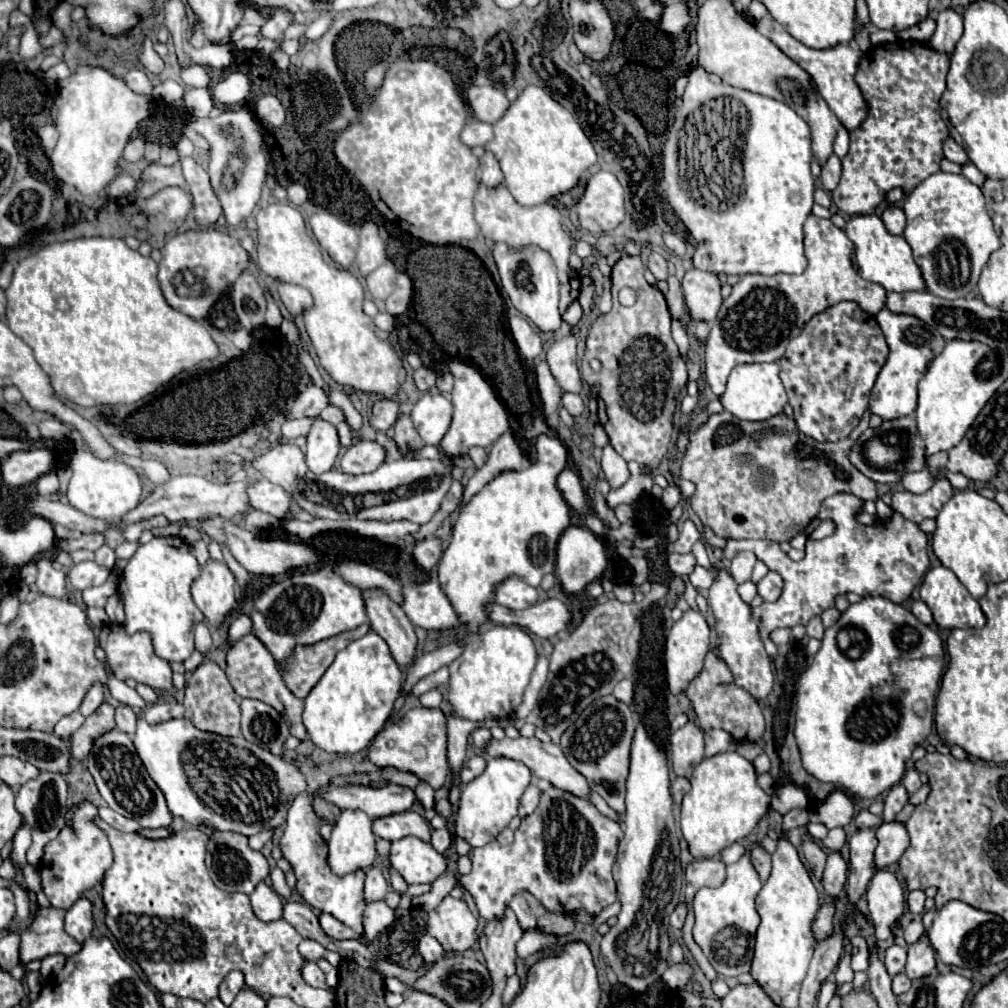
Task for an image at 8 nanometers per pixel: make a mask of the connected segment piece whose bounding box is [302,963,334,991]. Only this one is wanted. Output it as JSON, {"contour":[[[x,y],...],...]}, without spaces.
{"contour":[[[306,963],[304,969],[302,969],[302,977],[308,985],[312,987],[318,987],[318,989],[328,989],[328,991],[334,991],[334,987],[326,985],[326,979],[324,979],[324,973],[320,971],[320,967],[316,963]]]}

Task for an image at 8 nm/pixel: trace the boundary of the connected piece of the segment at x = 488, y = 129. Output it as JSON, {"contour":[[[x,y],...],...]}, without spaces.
{"contour":[[[470,121],[466,123],[464,131],[462,131],[462,141],[470,147],[476,147],[476,145],[486,145],[494,139],[494,131],[492,131],[492,125],[490,123],[484,123],[484,121]]]}

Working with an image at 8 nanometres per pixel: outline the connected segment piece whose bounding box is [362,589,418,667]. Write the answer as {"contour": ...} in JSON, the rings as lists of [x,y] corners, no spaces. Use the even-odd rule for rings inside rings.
{"contour":[[[364,589],[362,597],[366,603],[366,615],[372,623],[372,631],[388,643],[390,653],[400,667],[410,665],[418,641],[414,625],[408,621],[406,613],[382,589]]]}

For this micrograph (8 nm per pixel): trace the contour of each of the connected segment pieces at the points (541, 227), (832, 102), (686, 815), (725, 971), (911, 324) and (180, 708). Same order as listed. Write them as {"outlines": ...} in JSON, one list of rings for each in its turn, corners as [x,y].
{"outlines":[[[[484,185],[478,187],[476,199],[474,199],[474,209],[476,209],[476,221],[482,229],[482,235],[490,239],[492,243],[506,243],[512,249],[522,249],[528,245],[538,245],[540,249],[548,251],[550,257],[554,259],[554,265],[558,269],[558,279],[560,279],[560,311],[564,313],[566,307],[578,299],[580,293],[580,283],[578,275],[570,269],[568,257],[572,253],[572,239],[568,233],[562,229],[562,215],[560,211],[550,205],[536,205],[536,207],[522,207],[514,201],[514,197],[508,193],[506,187],[500,189],[484,189]]],[[[770,15],[762,17],[760,21],[756,21],[756,29],[766,35],[780,51],[784,51],[792,61],[796,61],[804,71],[810,73],[818,93],[824,97],[824,101],[828,103],[828,107],[834,111],[834,115],[840,119],[840,123],[848,129],[854,131],[862,125],[862,121],[868,115],[868,105],[862,97],[860,87],[854,81],[854,73],[858,69],[858,61],[860,61],[860,51],[852,49],[848,43],[840,43],[828,49],[810,49],[806,45],[802,45],[800,41],[796,41],[788,31],[782,29],[782,25],[778,21],[774,21]]],[[[736,751],[702,759],[692,773],[692,789],[680,805],[680,829],[688,843],[688,851],[700,857],[716,857],[724,847],[752,833],[756,823],[770,809],[770,795],[756,785],[754,765]]],[[[746,853],[736,863],[726,865],[726,881],[720,887],[704,887],[694,895],[694,941],[700,945],[702,953],[708,957],[710,965],[718,971],[718,975],[738,977],[750,971],[750,961],[754,953],[754,933],[760,923],[754,901],[760,889],[762,883],[750,863],[750,855]]],[[[882,309],[876,315],[876,321],[886,337],[886,343],[890,347],[890,355],[888,355],[886,365],[878,373],[874,387],[872,387],[870,413],[888,421],[888,419],[912,415],[916,411],[916,399],[918,399],[916,385],[918,385],[920,377],[926,373],[930,361],[942,353],[946,341],[934,327],[926,325],[918,317],[896,315],[896,313],[890,313],[888,309]]],[[[160,701],[160,703],[150,705],[150,707],[144,711],[144,719],[146,719],[150,725],[164,723],[164,721],[170,721],[170,719],[180,719],[180,717],[184,717],[184,705],[180,705],[180,703]]]]}

